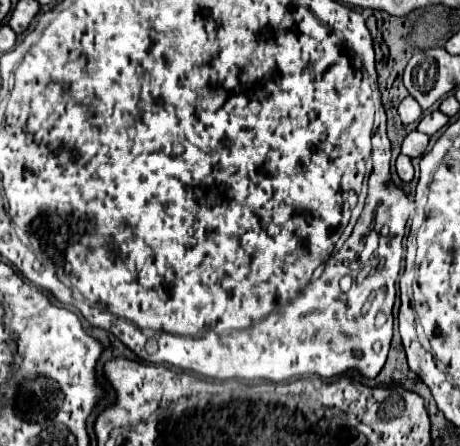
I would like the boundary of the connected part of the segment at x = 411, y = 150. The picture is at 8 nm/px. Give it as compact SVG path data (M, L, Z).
M411 131L401 145L401 153L415 159L415 157L421 157L425 153L427 145L429 145L429 135L419 133L419 131Z

